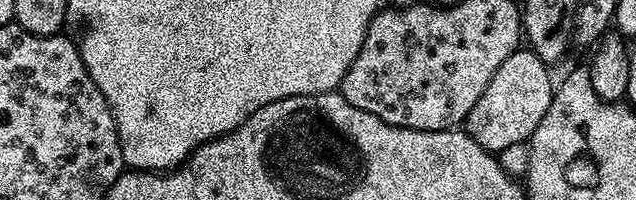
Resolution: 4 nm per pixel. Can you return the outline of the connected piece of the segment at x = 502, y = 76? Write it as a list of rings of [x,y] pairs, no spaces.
[[[530,48],[514,50],[493,72],[493,80],[489,80],[489,88],[481,92],[481,100],[473,104],[473,112],[469,112],[465,129],[467,135],[481,148],[498,152],[505,148],[524,145],[531,133],[541,124],[541,116],[549,112],[549,104],[553,93],[553,81],[547,75],[548,63],[542,62]]]

